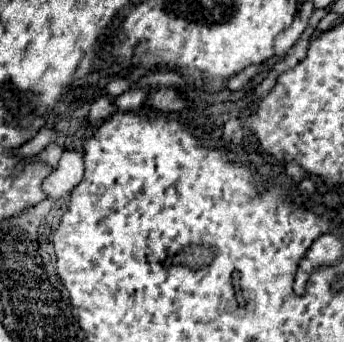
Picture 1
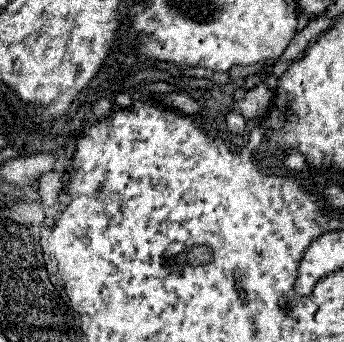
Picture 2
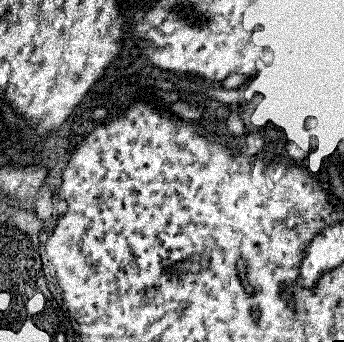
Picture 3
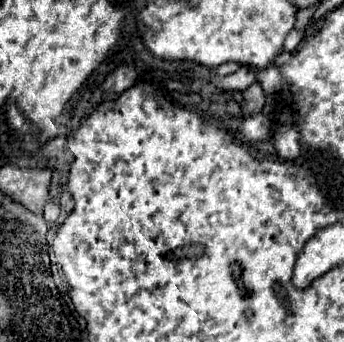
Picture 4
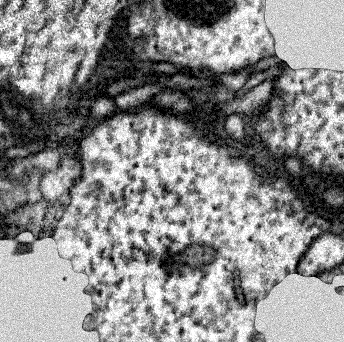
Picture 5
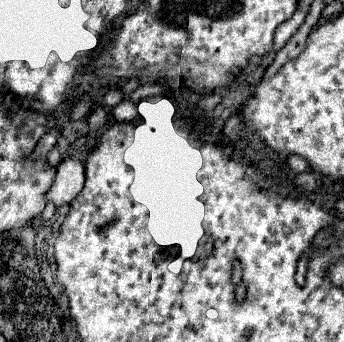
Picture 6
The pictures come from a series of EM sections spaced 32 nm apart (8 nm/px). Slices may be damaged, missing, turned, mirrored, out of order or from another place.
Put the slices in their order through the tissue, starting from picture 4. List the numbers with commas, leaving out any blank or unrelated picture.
4, 3, 2, 5, 1, 6

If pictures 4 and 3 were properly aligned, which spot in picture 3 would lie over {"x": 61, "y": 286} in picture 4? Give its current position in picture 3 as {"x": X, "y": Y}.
{"x": 53, "y": 288}

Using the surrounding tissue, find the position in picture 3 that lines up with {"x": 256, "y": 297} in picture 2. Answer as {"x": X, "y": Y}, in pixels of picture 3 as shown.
{"x": 258, "y": 289}

